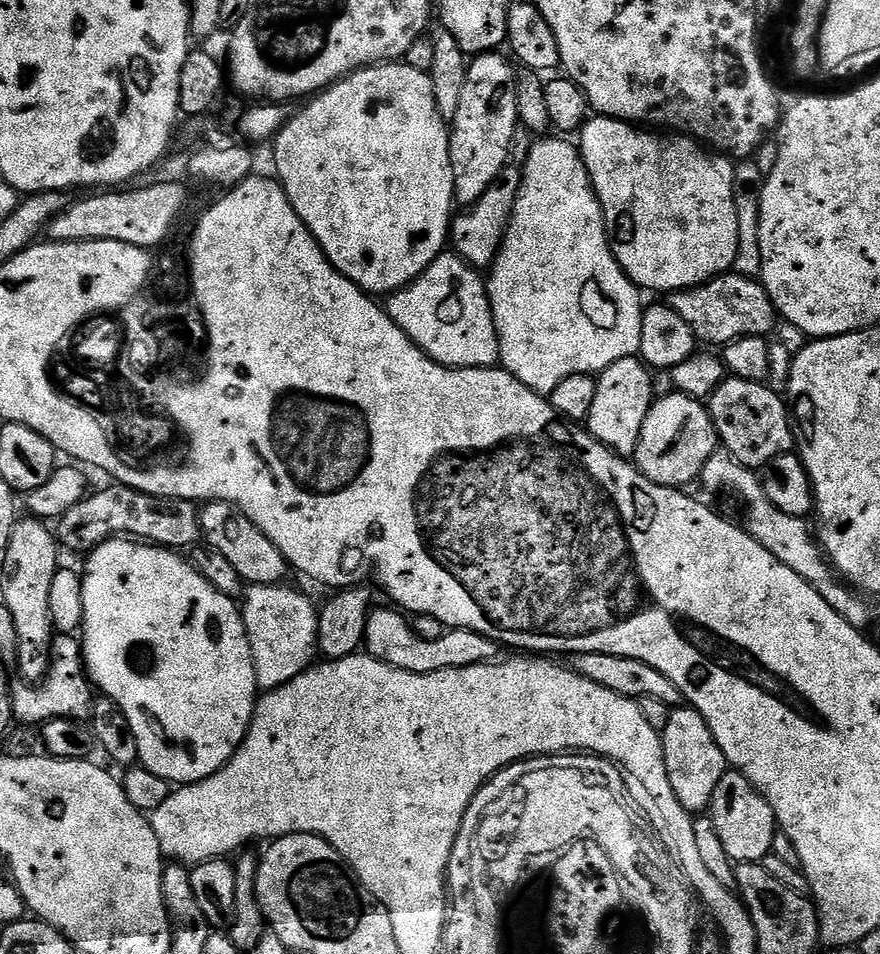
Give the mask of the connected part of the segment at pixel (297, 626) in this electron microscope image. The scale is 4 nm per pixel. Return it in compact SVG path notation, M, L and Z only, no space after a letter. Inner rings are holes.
M287 583L245 587L242 615L254 658L257 689L277 688L312 667L318 656L318 608Z

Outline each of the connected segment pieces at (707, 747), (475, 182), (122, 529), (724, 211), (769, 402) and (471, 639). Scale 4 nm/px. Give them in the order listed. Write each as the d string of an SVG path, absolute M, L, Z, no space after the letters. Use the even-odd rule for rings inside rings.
M676 706L669 714L669 724L662 733L664 741L664 765L674 790L674 798L687 812L704 814L712 807L712 795L718 790L718 782L729 772L728 759L722 754L710 726L700 712L691 706Z
M499 51L485 52L469 63L466 82L462 86L462 102L458 102L458 114L450 124L448 141L457 205L471 206L478 202L478 198L486 194L490 182L494 182L509 163L508 151L518 129L515 102L517 69L508 65L507 55L500 55Z
M115 482L109 483L109 485L109 488L104 488L101 492L93 491L85 496L82 502L78 502L78 506L70 506L70 510L66 510L66 514L62 514L59 520L55 521L54 535L61 549L69 548L72 552L87 554L99 544L105 544L108 540L117 538L131 538L137 542L154 544L158 548L173 550L184 550L187 544L196 546L201 543L200 517L197 505L193 501L146 494L142 490L134 490L130 486Z
M599 114L585 120L583 128L578 133L578 147L592 183L592 190L604 212L604 225L608 231L610 250L619 262L620 269L630 277L637 288L641 290L649 288L652 292L671 294L680 292L683 288L696 288L700 284L707 284L708 281L725 275L733 267L739 242L738 218L735 217L734 190L732 189L735 170L733 161L729 157L713 154L701 147L697 141L686 136L677 135L673 138L668 134L657 134L655 131L629 124L626 120L611 120L610 117Z
M733 376L726 378L709 397L708 409L723 449L744 468L761 469L774 458L791 453L795 447L794 426L787 403L765 383Z
M392 606L387 607L380 609L377 607L375 610L369 611L363 642L367 655L374 657L375 660L381 660L386 666L414 674L430 674L438 670L465 668L475 664L491 664L497 659L498 645L495 640L465 628L445 630L442 638L427 640L416 633L415 627L403 611Z

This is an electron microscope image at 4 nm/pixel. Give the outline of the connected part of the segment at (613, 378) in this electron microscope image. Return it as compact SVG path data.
M636 356L622 358L605 372L599 373L594 406L590 406L586 421L587 431L617 456L635 457L638 438L642 434L642 422L646 422L646 414L652 409L653 403L652 372L648 365Z

